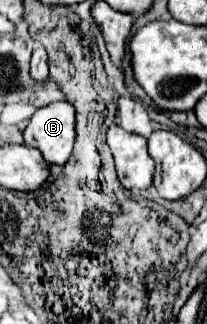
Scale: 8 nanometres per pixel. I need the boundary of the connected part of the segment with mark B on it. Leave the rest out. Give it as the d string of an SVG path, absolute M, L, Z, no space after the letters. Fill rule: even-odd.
M67 101L39 107L23 131L25 145L43 153L51 165L65 165L75 141L75 109Z

